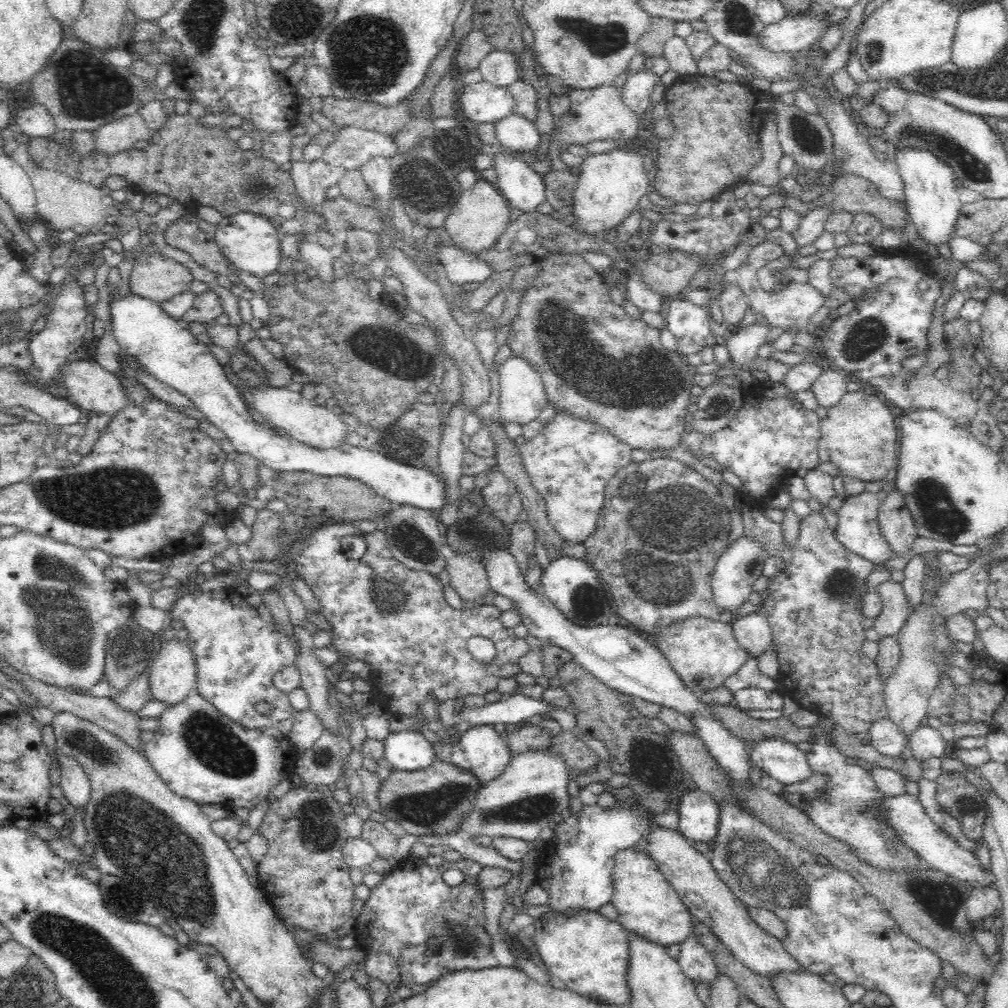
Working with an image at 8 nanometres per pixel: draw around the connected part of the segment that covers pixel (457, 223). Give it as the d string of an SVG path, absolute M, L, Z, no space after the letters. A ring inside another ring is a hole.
M482 179L478 180L469 190L462 192L452 212L446 217L444 227L457 246L468 253L478 253L485 250L484 248L490 248L498 237L506 232L514 214L498 188Z

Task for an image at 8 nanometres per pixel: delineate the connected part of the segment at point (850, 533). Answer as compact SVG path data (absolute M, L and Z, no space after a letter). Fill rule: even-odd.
M864 490L857 495L847 495L842 506L836 511L838 522L835 537L850 552L871 560L874 564L883 564L894 557L888 541L882 536L878 513L881 503L881 494Z

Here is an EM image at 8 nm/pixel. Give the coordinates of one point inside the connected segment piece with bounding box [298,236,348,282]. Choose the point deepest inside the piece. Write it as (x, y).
(322, 259)

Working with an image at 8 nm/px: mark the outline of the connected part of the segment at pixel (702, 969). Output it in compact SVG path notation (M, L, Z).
M692 932L679 943L681 948L677 961L684 974L693 981L706 980L711 983L718 974L714 957L701 945L698 937Z

